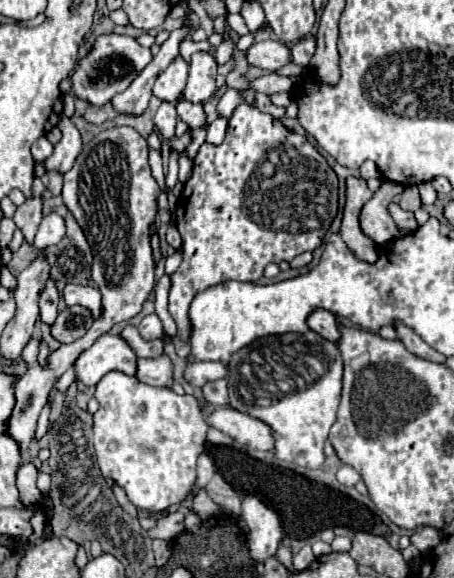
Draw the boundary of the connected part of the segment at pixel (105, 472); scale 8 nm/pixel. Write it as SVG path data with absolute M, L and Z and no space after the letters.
M108 372L96 386L96 398L100 402L94 414L94 450L98 466L104 478L112 478L124 488L128 500L148 512L164 512L172 504L180 504L192 490L196 480L196 458L204 452L208 424L194 396L178 396L168 388L154 388L138 382L136 376L122 372Z

